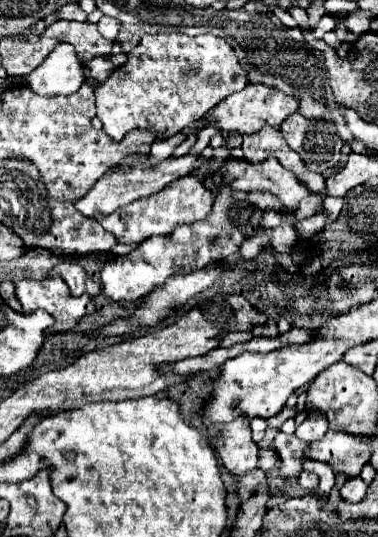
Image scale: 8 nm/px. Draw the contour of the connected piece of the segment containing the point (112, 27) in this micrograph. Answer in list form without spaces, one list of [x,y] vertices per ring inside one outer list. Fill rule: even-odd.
[[[100,19],[100,21],[98,21],[98,31],[102,33],[104,39],[110,39],[110,41],[114,41],[114,39],[118,37],[120,27],[122,27],[122,25],[116,23],[116,21],[112,21],[112,19]]]

